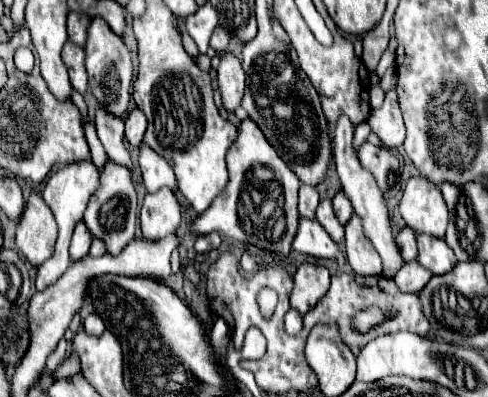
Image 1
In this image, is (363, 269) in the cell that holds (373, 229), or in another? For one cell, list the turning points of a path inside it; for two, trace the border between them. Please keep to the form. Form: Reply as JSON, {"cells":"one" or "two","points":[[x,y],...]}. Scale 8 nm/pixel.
{"cells":"two","points":[[354,214],[357,215],[359,220],[362,220],[363,234],[370,240],[376,255],[381,257],[382,275]]}

